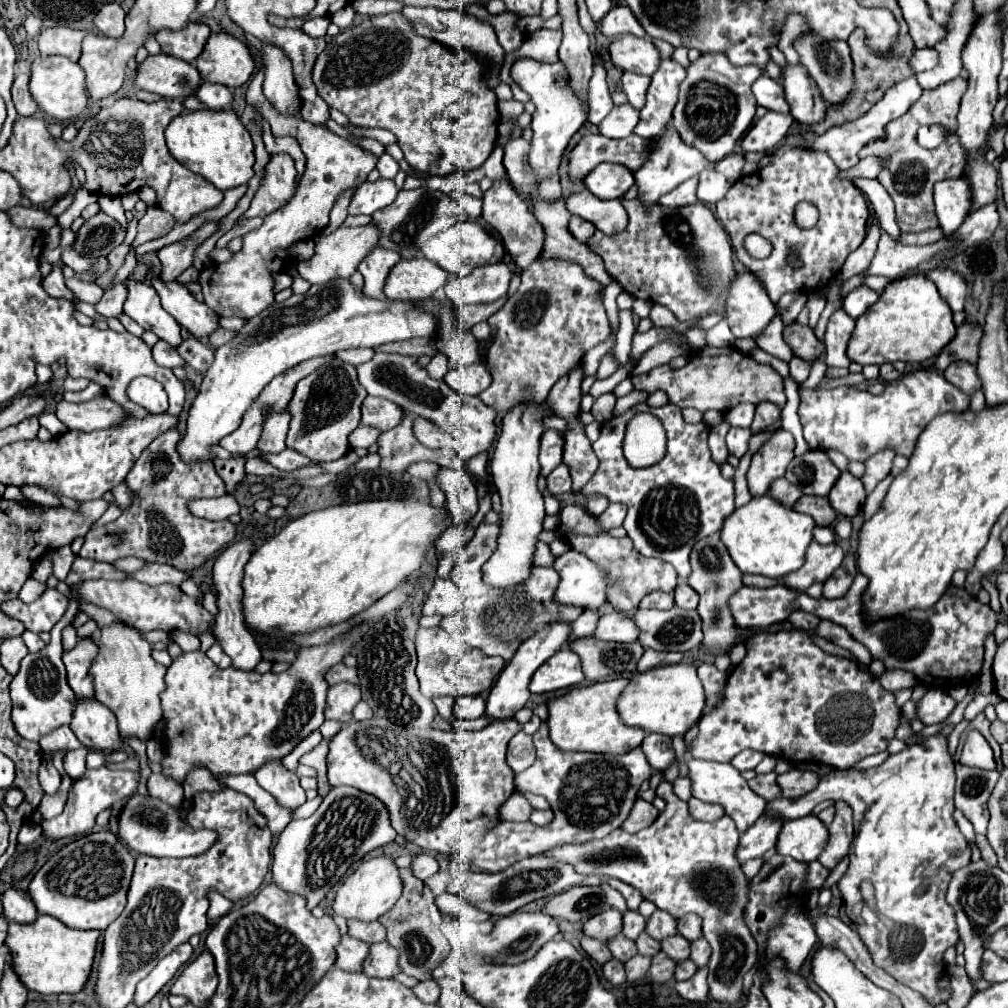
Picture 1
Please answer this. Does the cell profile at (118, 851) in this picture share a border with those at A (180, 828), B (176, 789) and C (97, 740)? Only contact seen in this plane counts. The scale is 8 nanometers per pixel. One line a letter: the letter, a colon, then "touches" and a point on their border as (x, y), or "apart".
A: touches (123, 842)
B: apart
C: apart

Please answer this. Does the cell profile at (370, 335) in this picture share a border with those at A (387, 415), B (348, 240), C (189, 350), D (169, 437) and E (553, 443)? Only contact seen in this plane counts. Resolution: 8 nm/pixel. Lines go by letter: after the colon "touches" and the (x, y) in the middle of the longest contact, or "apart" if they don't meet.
A: apart
B: touches (330, 280)
C: touches (211, 363)
D: touches (185, 461)
E: apart

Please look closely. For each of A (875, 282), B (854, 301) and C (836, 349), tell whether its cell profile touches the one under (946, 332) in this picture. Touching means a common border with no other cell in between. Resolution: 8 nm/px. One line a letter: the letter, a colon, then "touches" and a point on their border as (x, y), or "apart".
A: touches (886, 286)
B: touches (869, 307)
C: touches (848, 342)

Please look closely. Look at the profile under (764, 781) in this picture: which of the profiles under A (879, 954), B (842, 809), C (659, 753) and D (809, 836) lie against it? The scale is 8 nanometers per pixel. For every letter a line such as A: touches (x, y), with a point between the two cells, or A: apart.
A: touches (773, 799)
B: apart
C: apart
D: apart

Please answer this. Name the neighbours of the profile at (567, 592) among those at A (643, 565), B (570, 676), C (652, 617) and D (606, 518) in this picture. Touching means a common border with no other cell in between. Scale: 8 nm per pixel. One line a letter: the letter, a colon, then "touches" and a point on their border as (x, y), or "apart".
A: touches (597, 566)
B: apart
C: apart
D: apart

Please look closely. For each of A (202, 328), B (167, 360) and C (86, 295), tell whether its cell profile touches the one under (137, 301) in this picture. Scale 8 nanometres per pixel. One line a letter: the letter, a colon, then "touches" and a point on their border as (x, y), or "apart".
A: touches (164, 308)
B: touches (168, 343)
C: apart

